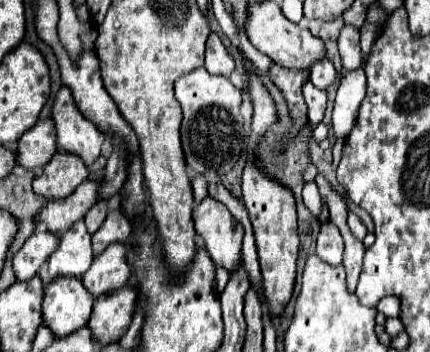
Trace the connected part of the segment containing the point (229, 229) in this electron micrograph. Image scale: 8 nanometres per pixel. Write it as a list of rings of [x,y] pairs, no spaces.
[[[206,197],[194,207],[192,221],[216,267],[224,267],[228,273],[234,273],[242,265],[244,227],[240,227],[228,207]]]

